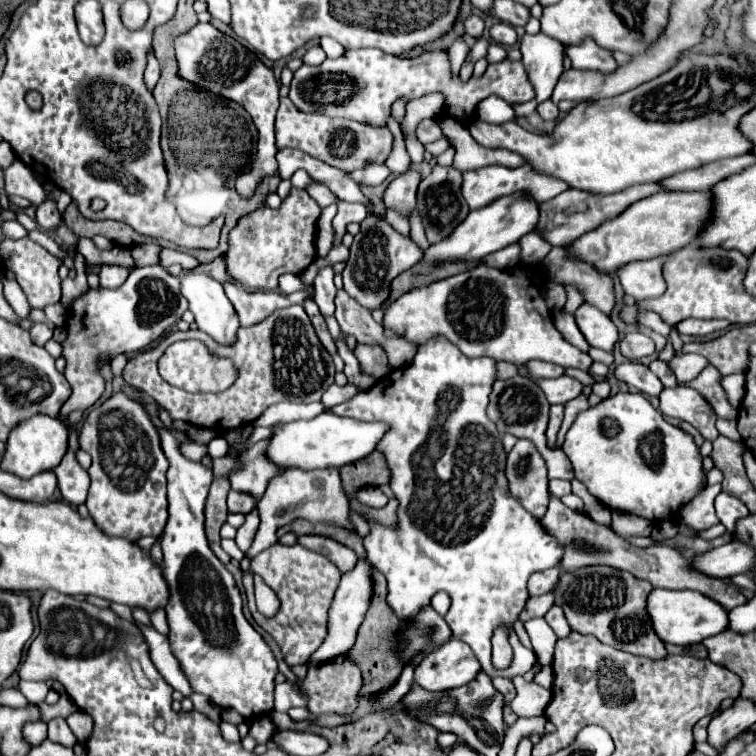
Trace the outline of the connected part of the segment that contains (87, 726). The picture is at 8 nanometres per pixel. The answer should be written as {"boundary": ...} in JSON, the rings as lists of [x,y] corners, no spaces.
{"boundary":[[[74,712],[66,718],[66,722],[79,743],[86,743],[93,730],[93,719],[84,712]]]}

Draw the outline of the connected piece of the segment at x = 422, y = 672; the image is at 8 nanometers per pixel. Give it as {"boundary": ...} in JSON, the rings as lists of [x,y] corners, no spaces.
{"boundary":[[[450,638],[426,656],[414,672],[414,682],[428,692],[452,690],[467,684],[480,670],[474,652],[462,640]]]}

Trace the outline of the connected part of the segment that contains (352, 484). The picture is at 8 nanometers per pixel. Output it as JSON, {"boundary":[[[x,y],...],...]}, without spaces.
{"boundary":[[[372,452],[370,456],[346,464],[340,468],[340,478],[348,494],[358,492],[362,486],[382,486],[390,482],[390,468],[382,452]]]}

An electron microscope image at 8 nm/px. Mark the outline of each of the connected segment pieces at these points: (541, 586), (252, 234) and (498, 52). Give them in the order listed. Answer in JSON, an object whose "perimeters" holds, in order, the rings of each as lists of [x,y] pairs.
{"perimeters":[[[[550,568],[550,570],[542,570],[542,572],[534,572],[528,580],[528,592],[530,596],[542,596],[546,594],[554,582],[558,582],[560,578],[560,570],[558,568]]],[[[292,188],[278,210],[264,206],[254,214],[244,216],[230,232],[230,250],[224,256],[230,276],[248,290],[278,290],[278,278],[282,274],[304,272],[316,258],[314,238],[320,212],[320,206],[306,190]]],[[[496,42],[490,44],[490,48],[488,48],[488,62],[490,62],[490,64],[492,64],[492,62],[502,62],[506,56],[508,56],[508,54],[506,54],[506,48],[504,48],[504,46],[500,46],[500,44],[496,44]]]]}

